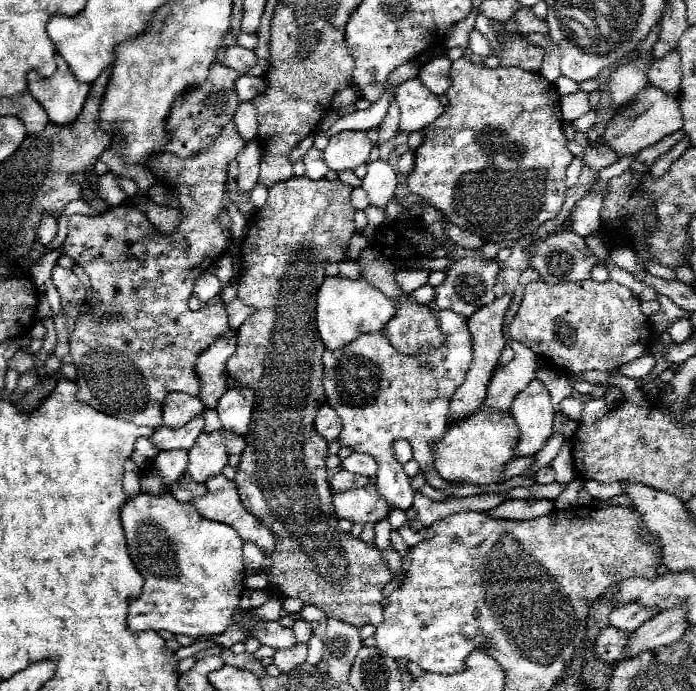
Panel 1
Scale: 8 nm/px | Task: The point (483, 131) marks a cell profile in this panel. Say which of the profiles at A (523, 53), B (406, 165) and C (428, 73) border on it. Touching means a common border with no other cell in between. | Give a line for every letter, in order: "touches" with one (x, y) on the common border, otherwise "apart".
A: touches (519, 67)
B: touches (413, 163)
C: touches (448, 78)

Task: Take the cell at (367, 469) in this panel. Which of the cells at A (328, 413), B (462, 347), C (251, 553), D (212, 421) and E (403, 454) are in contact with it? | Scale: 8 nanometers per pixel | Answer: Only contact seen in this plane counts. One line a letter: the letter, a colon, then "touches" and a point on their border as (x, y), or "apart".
A: apart
B: touches (372, 457)
C: apart
D: apart
E: apart

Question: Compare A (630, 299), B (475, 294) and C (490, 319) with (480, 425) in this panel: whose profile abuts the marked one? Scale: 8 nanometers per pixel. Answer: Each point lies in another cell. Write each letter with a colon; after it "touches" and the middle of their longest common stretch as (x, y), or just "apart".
A: apart
B: apart
C: touches (469, 415)

